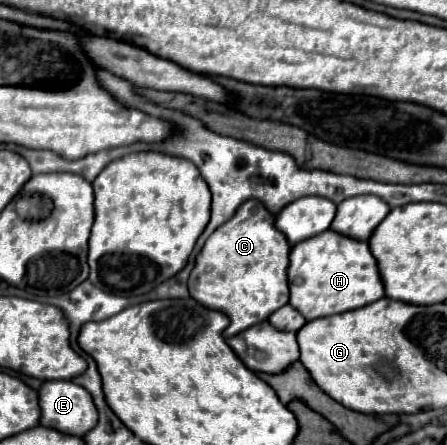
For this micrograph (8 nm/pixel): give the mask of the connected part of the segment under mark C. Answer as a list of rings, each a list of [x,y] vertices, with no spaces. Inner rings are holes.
[[[246,200],[230,218],[218,226],[218,230],[206,240],[204,248],[196,256],[196,266],[188,278],[188,292],[196,302],[202,302],[206,308],[214,308],[224,312],[230,318],[230,326],[224,330],[224,336],[230,338],[262,320],[266,320],[274,310],[288,304],[288,282],[286,282],[286,268],[288,268],[288,252],[290,244],[282,232],[274,226],[274,216],[262,206],[258,200]]]

